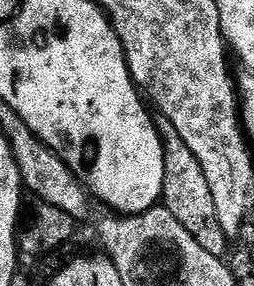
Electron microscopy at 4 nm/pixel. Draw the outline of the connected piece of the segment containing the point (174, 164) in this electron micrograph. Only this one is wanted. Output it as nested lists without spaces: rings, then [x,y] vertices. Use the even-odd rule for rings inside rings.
[[[164,118],[157,120],[158,136],[162,138],[164,153],[164,185],[161,202],[170,210],[172,217],[196,237],[196,242],[207,253],[222,257],[227,254],[228,237],[220,226],[220,217],[216,217],[216,201],[212,197],[212,189],[208,189],[208,177],[204,177],[204,169],[200,169],[200,161],[192,154],[192,149],[184,145],[180,133],[172,129],[172,121]],[[226,251],[226,252],[225,252]]]

